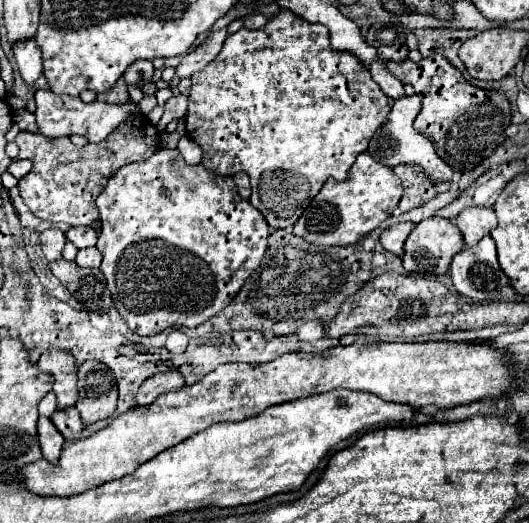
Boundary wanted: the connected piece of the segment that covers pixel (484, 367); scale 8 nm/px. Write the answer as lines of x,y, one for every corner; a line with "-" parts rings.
356,341
348,347
330,347
324,353
288,353
270,363
250,365
250,363
226,363
216,371
208,373
196,385
186,385
178,391
170,391
160,395
148,407
134,407
122,415
118,415
106,429
70,443
62,449
60,461
50,465
46,459
38,459
36,463
28,463
18,469
18,481
28,491
40,497
70,497
80,495
88,489
100,487
108,481
122,479
132,475
142,463
150,461
158,453
186,441
188,437
204,431
206,427
222,421
244,421
248,417
260,415
266,407
288,403
300,397
310,397
318,393
326,393
332,389
350,389
350,391
366,391
374,393
380,399
404,403
414,409
436,405
440,409
450,409
456,405
478,401
486,395
500,397
506,391
512,391
512,365
510,355
500,349
492,349
486,345
470,345
470,343
378,343
378,341

